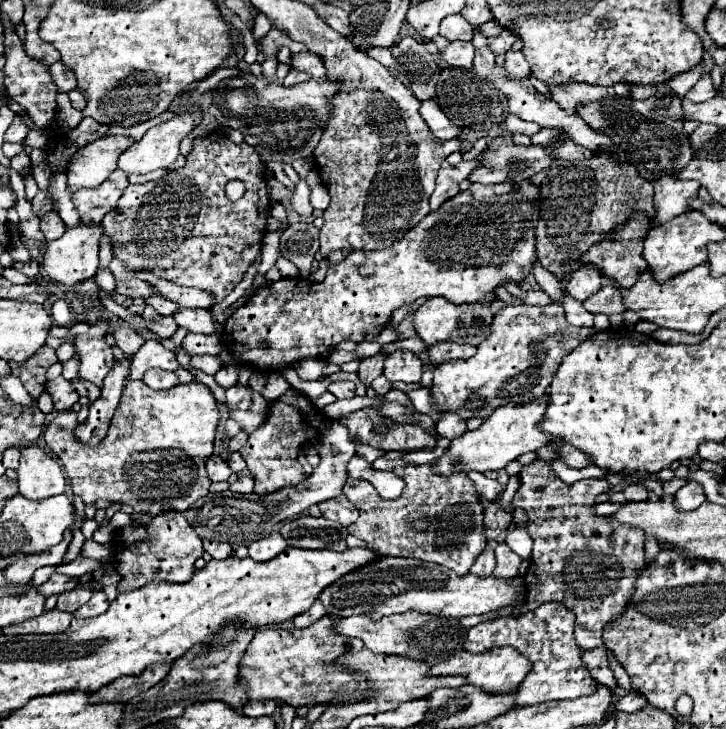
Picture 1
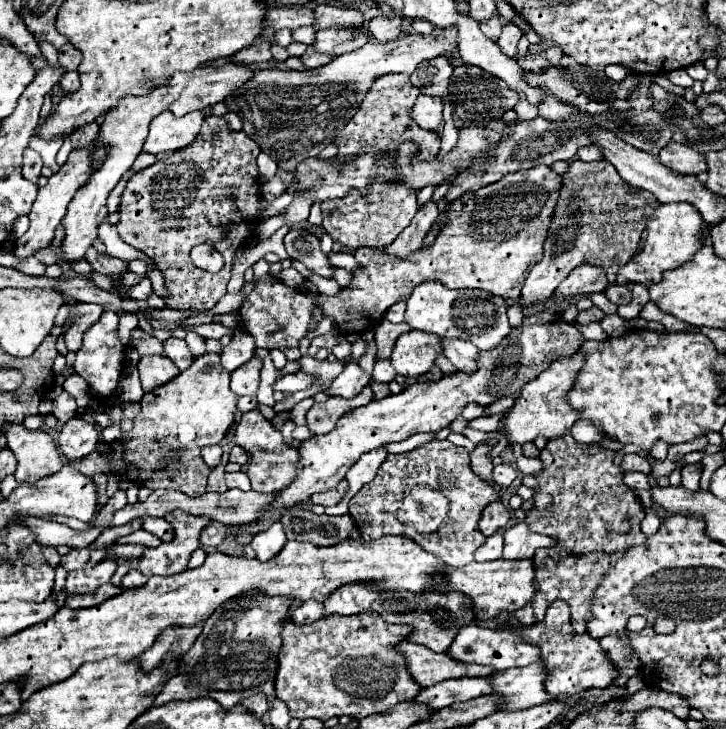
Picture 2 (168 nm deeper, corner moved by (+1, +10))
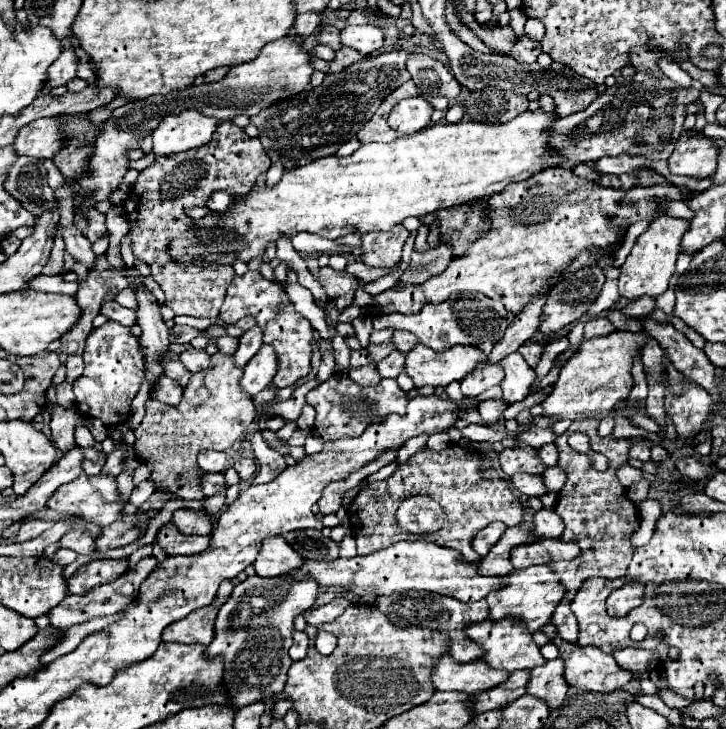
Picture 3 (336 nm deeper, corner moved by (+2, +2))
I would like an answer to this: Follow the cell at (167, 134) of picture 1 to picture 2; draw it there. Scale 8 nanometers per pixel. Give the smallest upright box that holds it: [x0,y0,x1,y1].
[143,111,205,155]

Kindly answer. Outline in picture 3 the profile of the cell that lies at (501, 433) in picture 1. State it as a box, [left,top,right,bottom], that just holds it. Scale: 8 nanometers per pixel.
[542,331,646,419]

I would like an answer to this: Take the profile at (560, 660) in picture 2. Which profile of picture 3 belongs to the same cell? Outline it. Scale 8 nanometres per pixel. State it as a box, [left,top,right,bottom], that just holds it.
[554,637,634,693]

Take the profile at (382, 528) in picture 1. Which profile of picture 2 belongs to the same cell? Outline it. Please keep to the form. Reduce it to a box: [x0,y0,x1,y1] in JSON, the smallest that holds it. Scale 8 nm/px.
[349,439,501,567]

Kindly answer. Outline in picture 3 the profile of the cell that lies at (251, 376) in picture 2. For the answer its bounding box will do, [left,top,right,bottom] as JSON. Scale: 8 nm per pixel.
[240,345,278,397]

